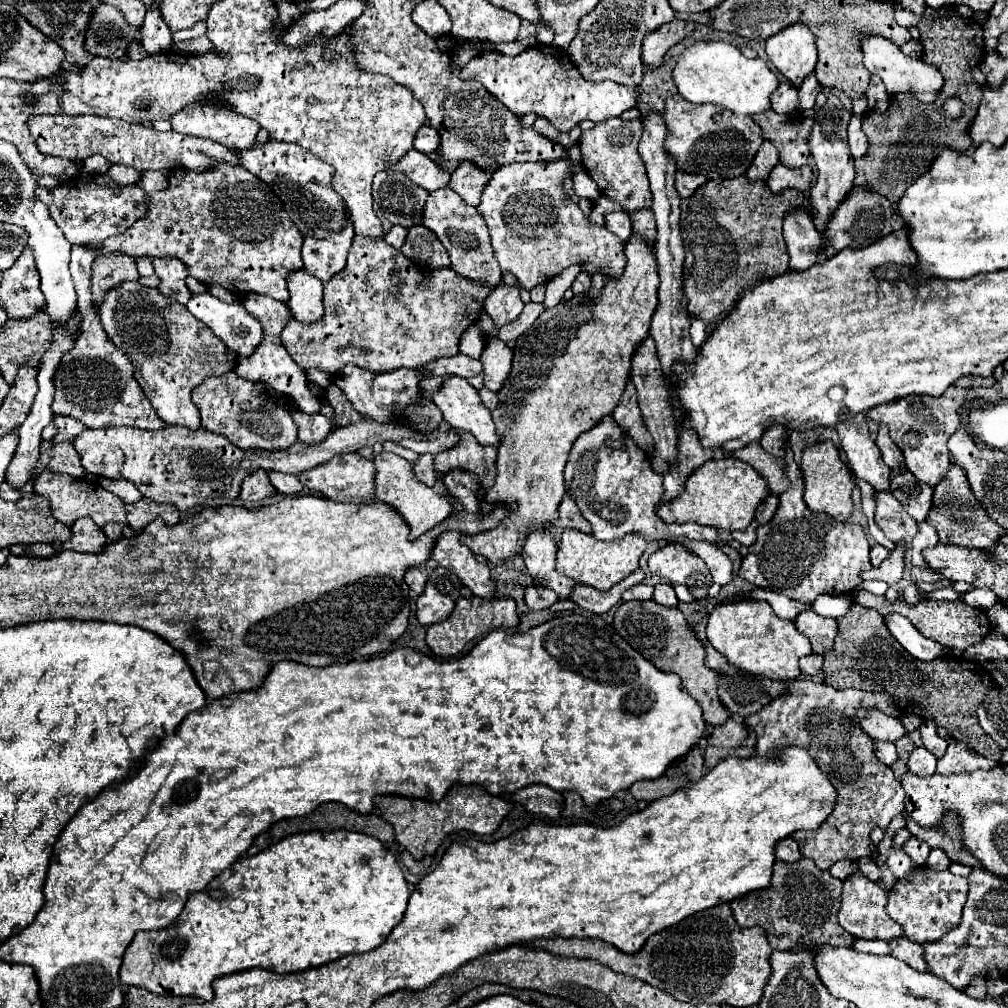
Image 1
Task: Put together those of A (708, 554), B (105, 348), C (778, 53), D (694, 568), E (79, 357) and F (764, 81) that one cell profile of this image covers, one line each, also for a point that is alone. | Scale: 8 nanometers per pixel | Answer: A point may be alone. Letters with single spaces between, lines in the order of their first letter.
A
B E
C
D
F

